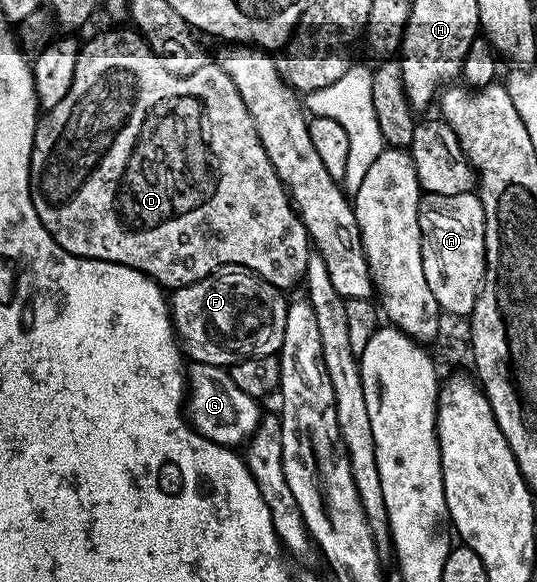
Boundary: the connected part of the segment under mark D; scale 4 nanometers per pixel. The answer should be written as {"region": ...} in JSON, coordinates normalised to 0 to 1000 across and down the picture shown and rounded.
{"region":[[[210,50],[218,52],[181,58],[166,74],[151,79],[140,103],[140,131],[132,137],[132,151],[125,151],[125,165],[117,165],[102,186],[82,191],[69,204],[54,321],[65,364],[80,392],[88,392],[88,399],[95,399],[99,411],[125,433],[149,443],[182,443],[194,450],[251,460],[302,495],[328,495],[369,485],[397,471],[410,457],[460,460],[527,502],[551,485],[555,490],[572,467],[572,447],[579,435],[575,400],[568,397],[568,387],[538,345],[538,333],[482,241],[475,206],[467,206],[467,192],[460,192],[460,179],[453,179],[453,165],[445,165],[430,131],[423,131],[419,119],[397,103],[384,105],[382,113],[371,117],[371,124],[356,124],[356,131],[326,131],[304,117],[296,96],[289,96],[289,89],[253,50]]]}

